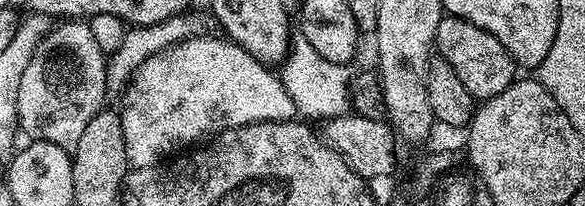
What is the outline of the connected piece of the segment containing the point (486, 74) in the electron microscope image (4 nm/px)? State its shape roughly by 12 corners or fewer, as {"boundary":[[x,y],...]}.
{"boundary":[[442,16],[435,42],[474,99],[499,95],[518,76],[487,31]]}

